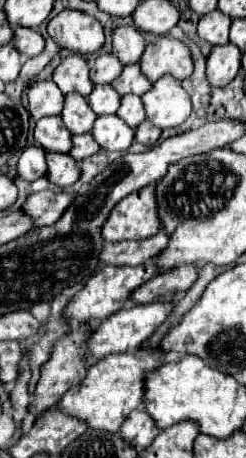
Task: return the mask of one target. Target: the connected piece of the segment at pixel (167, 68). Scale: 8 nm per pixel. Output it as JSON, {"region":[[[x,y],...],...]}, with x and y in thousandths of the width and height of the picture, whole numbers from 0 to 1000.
{"region":[[[646,79],[589,105],[573,157],[606,170],[606,179],[646,175],[663,162],[695,162],[711,175],[752,175],[785,157],[776,114],[744,92],[687,79]]]}

